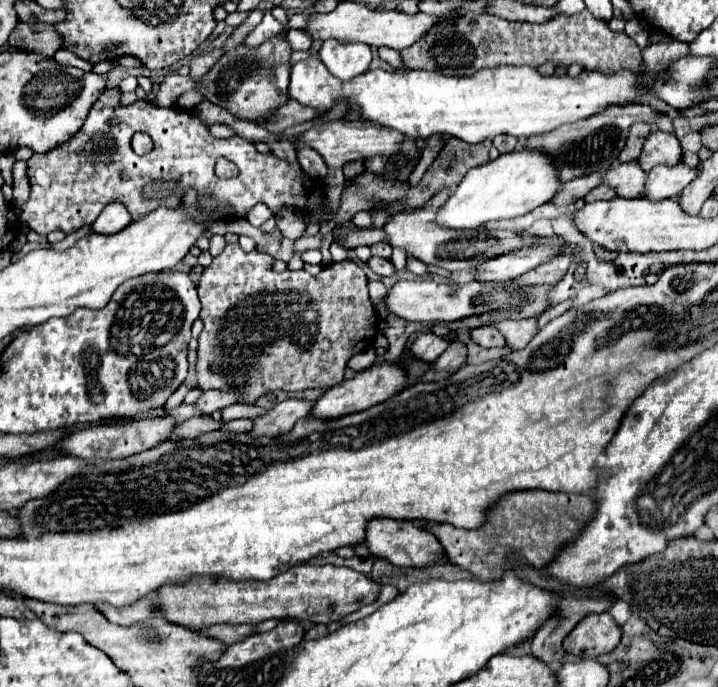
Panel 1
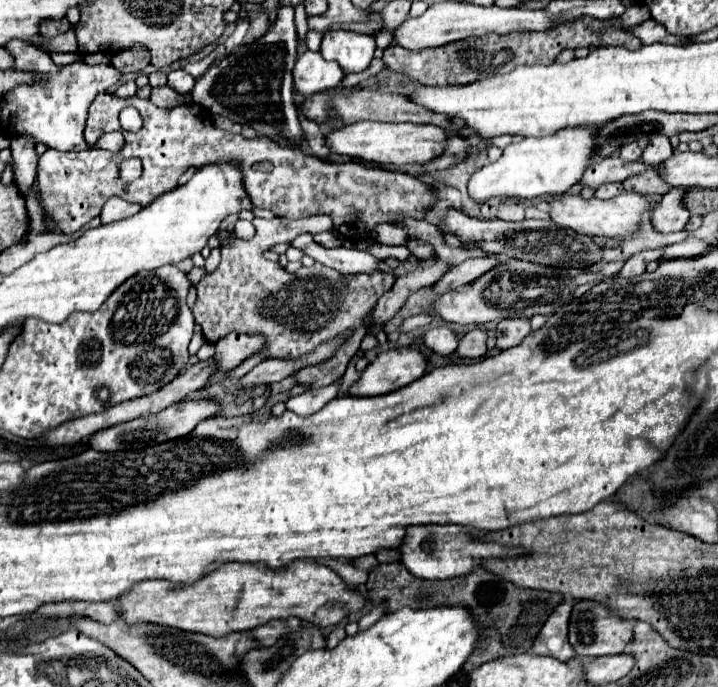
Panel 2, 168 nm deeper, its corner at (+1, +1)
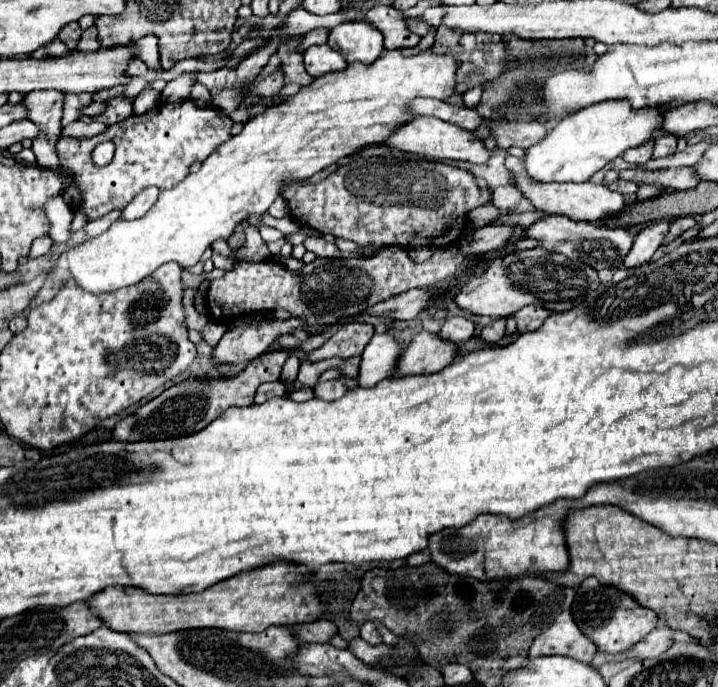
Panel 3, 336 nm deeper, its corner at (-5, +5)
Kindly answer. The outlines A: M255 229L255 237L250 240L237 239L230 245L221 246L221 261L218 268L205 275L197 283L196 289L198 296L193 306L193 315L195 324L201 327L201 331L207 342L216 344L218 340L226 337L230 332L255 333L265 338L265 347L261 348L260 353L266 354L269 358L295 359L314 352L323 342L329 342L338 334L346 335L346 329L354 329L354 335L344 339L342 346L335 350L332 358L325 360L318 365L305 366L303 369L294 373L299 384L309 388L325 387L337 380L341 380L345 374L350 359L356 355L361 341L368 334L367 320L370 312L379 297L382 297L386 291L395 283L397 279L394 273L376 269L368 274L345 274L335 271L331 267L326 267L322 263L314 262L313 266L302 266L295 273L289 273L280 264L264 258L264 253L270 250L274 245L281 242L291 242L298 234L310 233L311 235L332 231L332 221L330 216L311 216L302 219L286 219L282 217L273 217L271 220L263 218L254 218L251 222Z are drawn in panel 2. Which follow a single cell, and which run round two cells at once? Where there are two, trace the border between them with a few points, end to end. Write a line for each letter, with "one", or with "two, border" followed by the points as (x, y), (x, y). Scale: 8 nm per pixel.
A: one

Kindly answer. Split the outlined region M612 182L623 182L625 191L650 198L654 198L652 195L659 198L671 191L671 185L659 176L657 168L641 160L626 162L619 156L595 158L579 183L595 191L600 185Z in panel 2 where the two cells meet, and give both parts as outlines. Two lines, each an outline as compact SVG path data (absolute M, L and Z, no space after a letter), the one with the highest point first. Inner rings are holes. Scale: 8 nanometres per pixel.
M619 156L595 158L590 167L586 168L579 183L585 188L592 188L595 191L600 185L624 182L628 177L644 173L651 167L651 165L645 165L641 160L623 161Z
M651 167L644 173L628 177L623 182L625 191L634 192L654 198L652 195L657 195L659 198L671 191L671 185L659 176L657 168Z

